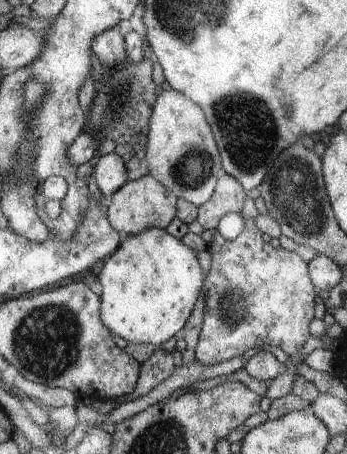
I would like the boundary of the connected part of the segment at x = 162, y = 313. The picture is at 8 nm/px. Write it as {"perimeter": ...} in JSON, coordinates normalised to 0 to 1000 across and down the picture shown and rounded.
{"perimeter":[[[432,502],[354,526],[352,540],[305,570],[282,606],[285,648],[294,650],[294,711],[375,756],[464,762],[530,720],[571,659],[588,601],[571,584],[565,557],[542,548],[519,526],[501,526],[478,507]]]}

